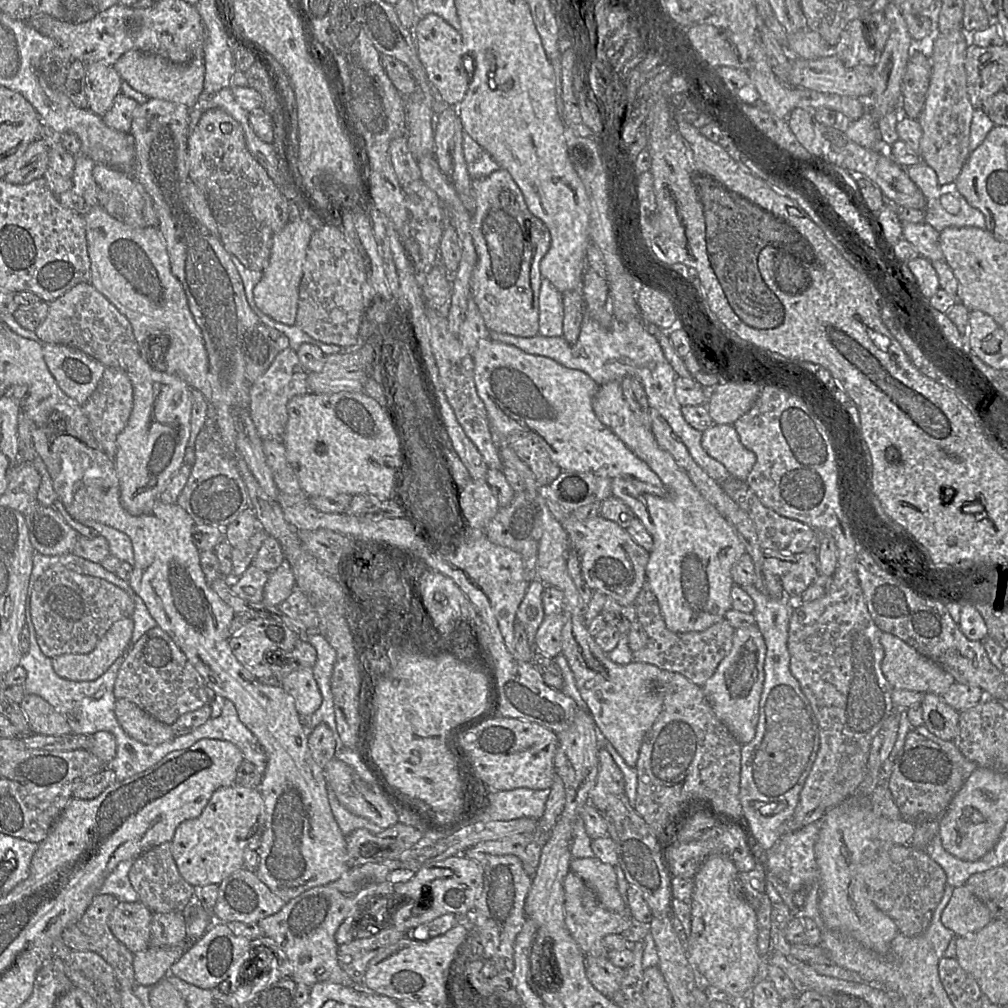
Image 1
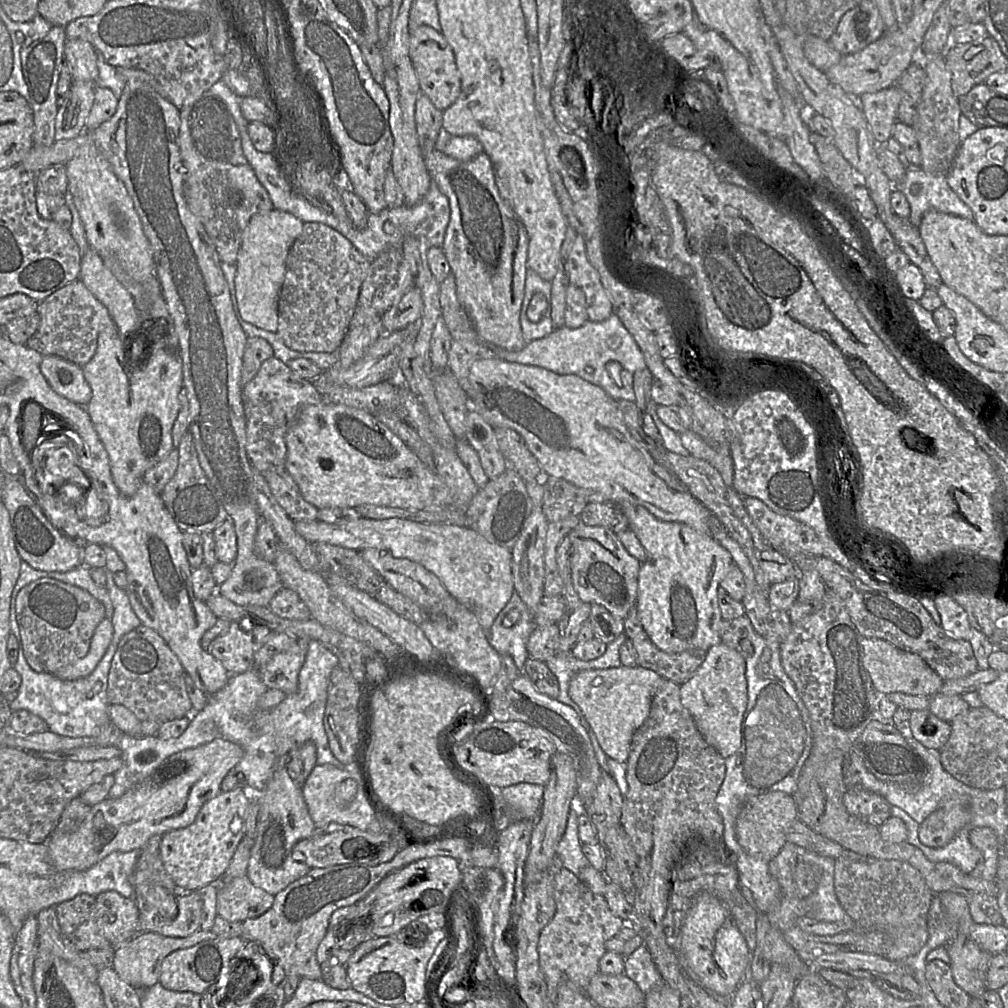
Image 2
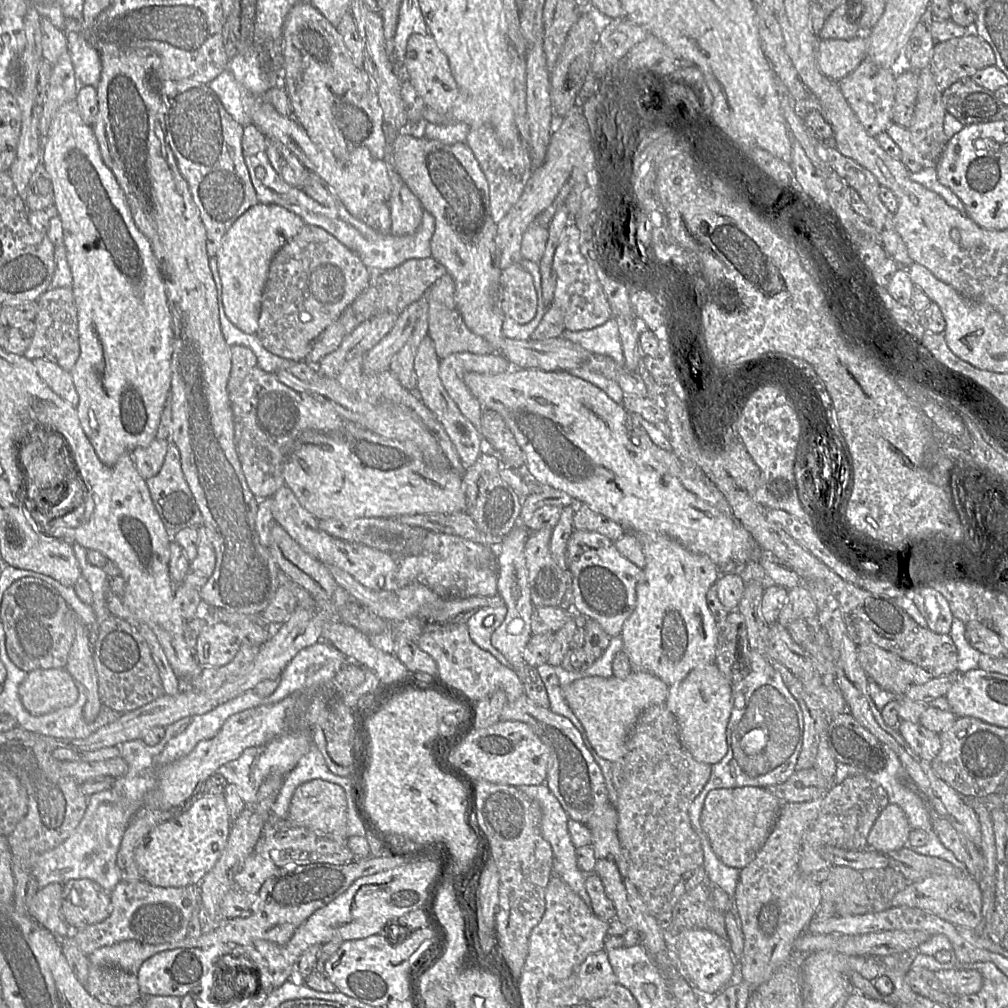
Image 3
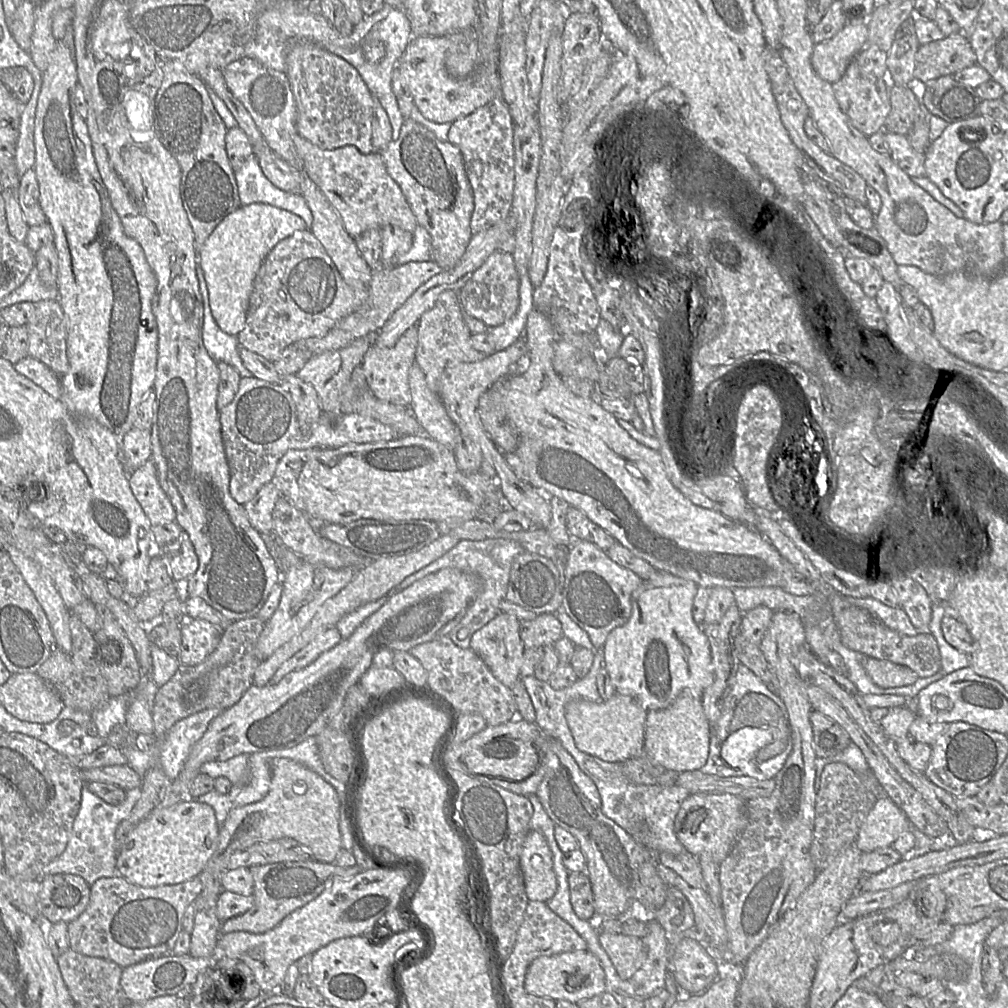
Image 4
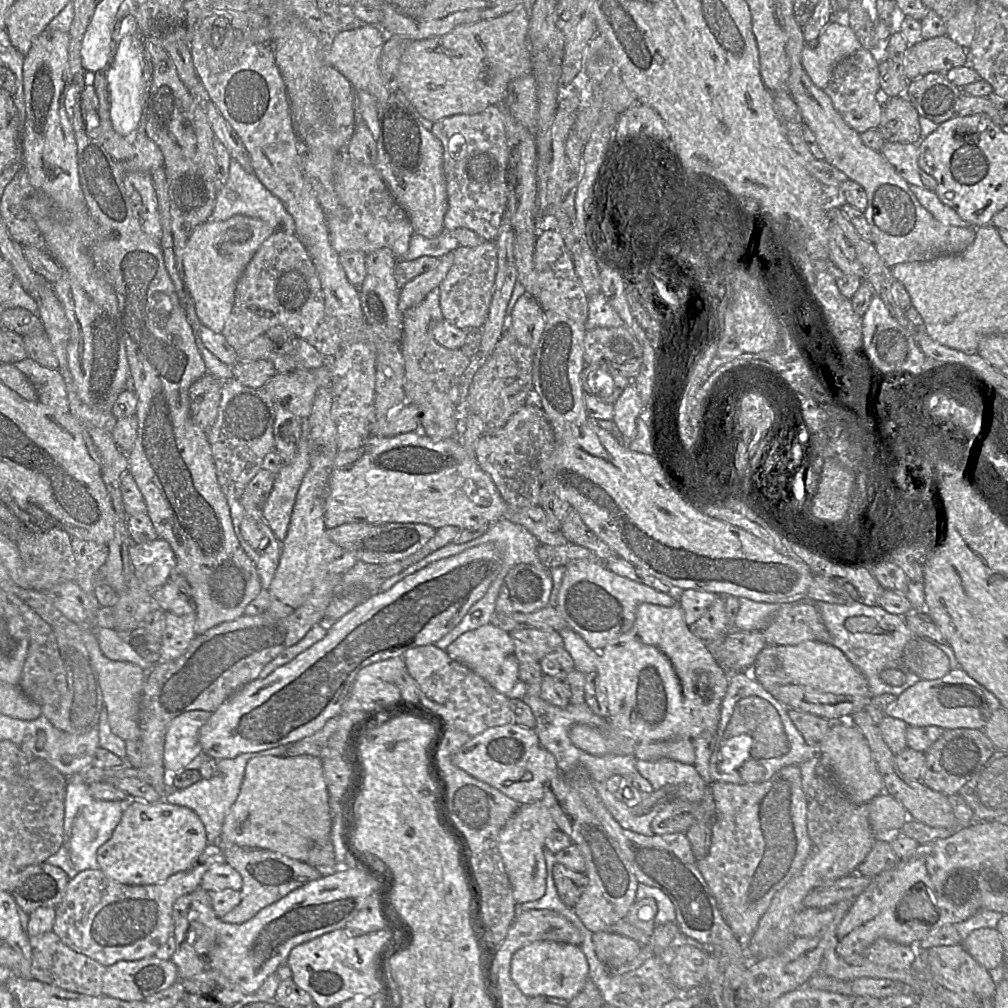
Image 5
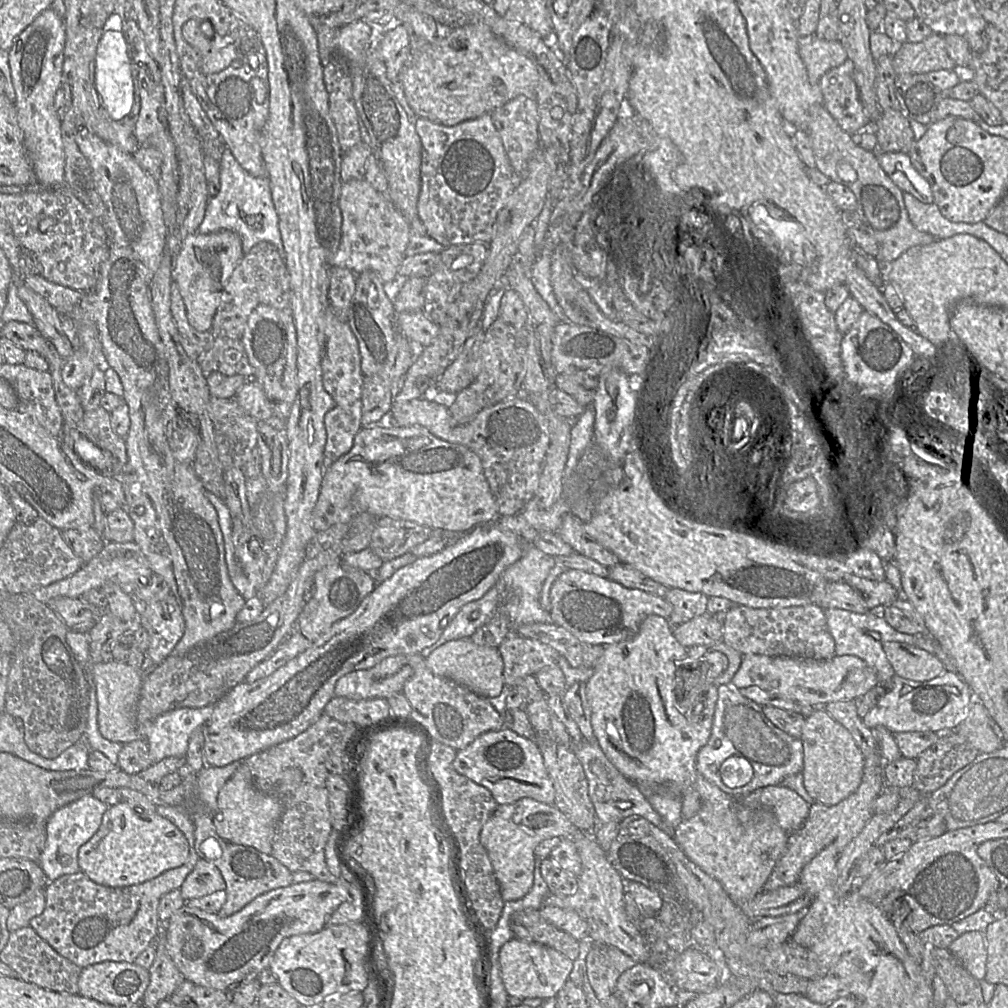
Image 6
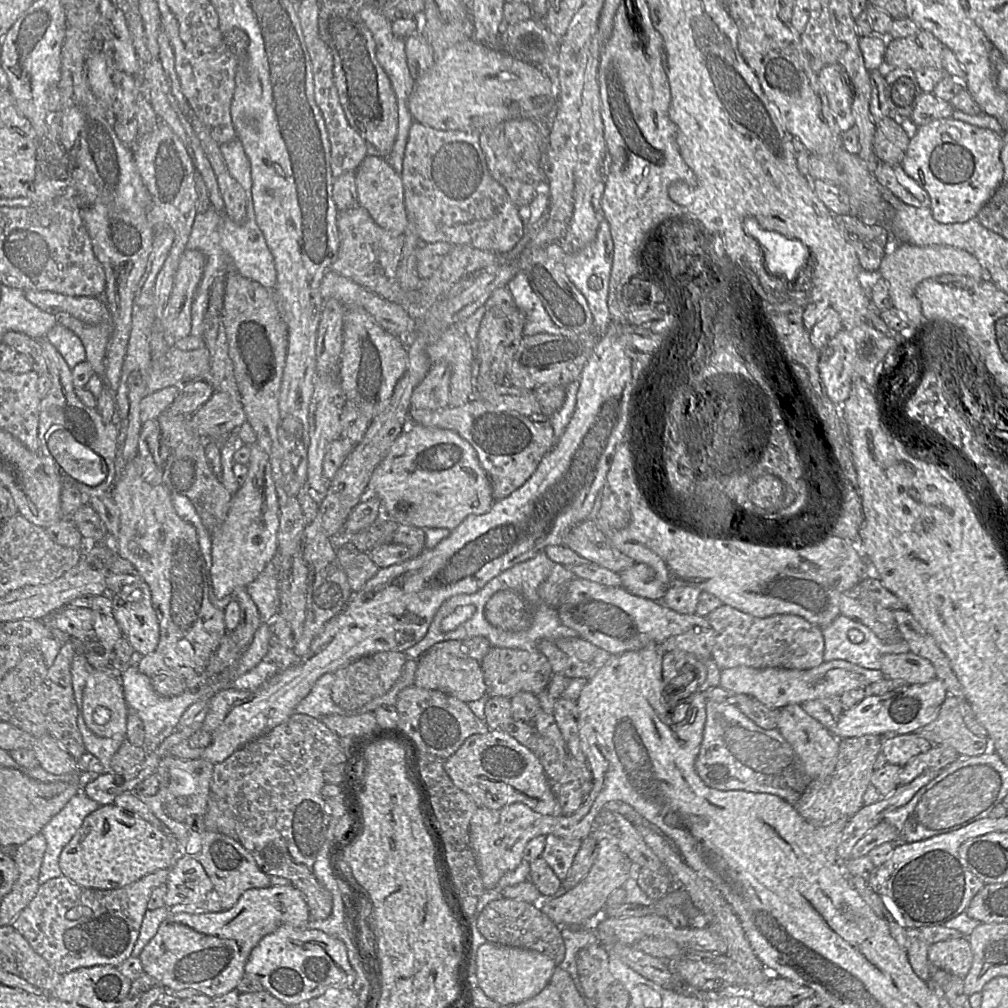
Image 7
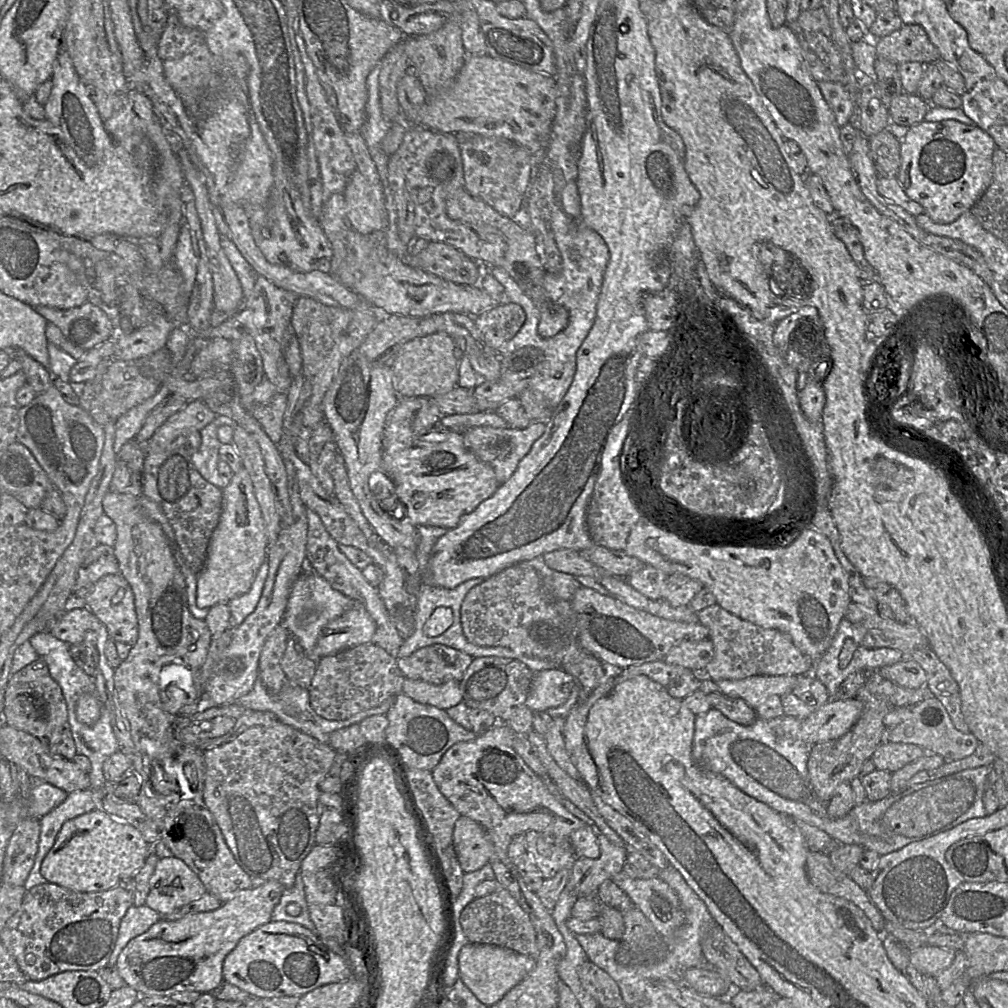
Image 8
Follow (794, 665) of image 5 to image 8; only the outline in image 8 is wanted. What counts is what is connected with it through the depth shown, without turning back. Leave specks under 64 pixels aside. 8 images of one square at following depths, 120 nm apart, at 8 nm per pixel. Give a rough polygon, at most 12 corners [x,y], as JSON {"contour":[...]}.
{"contour":[[755,675],[720,680],[724,694],[756,708],[772,695],[782,696],[797,676]]}

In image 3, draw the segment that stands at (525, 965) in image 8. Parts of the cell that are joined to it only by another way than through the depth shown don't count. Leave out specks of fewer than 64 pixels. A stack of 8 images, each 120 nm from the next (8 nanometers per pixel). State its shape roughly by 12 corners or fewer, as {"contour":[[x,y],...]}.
{"contour":[[606,950],[590,954],[576,972],[584,1002],[616,983]]}

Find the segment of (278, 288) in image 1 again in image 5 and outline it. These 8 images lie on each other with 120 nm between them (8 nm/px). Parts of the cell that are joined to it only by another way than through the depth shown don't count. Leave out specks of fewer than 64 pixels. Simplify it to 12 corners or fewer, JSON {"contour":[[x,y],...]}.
{"contour":[[234,215],[194,229],[183,282],[221,333],[240,276],[275,232]]}

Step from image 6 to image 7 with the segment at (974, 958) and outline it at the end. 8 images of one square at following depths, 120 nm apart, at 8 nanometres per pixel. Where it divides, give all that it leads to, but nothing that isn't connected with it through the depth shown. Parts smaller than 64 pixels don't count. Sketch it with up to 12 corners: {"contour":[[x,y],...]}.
{"contour":[[968,938],[929,945],[935,967],[965,978],[973,963]]}

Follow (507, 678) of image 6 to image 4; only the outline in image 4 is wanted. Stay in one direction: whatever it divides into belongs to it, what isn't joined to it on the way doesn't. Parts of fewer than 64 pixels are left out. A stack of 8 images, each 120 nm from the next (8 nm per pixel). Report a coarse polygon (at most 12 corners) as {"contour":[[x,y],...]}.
{"contour":[[555,613],[521,623],[525,649],[553,646],[563,636]]}

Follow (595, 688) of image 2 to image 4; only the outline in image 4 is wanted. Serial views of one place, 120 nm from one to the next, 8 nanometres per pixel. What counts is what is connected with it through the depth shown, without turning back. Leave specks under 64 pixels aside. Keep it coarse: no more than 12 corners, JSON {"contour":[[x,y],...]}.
{"contour":[[631,696],[569,702],[576,747],[607,762],[644,756],[648,710]]}

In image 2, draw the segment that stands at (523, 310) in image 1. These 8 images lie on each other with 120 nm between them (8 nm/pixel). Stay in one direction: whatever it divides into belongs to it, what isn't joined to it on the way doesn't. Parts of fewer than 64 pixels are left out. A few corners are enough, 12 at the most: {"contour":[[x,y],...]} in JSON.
{"contour":[[424,152],[482,339],[522,349],[529,239],[491,159]]}

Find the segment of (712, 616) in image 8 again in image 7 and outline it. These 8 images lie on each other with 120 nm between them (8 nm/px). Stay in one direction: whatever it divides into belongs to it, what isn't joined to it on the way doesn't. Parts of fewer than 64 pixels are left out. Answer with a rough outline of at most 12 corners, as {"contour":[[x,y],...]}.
{"contour":[[723,604],[706,619],[711,658],[803,670],[824,662],[823,629]]}

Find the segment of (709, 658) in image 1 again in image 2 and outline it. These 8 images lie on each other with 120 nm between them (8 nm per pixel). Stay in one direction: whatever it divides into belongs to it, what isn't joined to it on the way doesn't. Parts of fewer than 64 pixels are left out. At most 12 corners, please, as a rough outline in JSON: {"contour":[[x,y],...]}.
{"contour":[[635,605],[624,620],[637,665],[680,685],[704,650],[666,653],[643,629]]}

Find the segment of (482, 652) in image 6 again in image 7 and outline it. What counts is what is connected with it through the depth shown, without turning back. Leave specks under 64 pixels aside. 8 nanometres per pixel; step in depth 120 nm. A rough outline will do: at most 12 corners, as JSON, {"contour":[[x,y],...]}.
{"contour":[[430,651],[413,685],[463,702],[487,696],[480,661]]}

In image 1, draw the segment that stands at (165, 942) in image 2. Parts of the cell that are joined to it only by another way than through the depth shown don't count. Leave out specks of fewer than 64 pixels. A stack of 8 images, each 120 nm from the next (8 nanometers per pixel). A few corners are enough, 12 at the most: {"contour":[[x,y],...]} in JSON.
{"contour":[[191,944],[135,953],[136,985],[153,987]]}

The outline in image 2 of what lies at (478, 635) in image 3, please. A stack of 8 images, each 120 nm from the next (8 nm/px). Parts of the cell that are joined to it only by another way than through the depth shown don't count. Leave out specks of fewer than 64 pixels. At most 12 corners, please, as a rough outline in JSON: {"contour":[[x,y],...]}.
{"contour":[[515,592],[487,639],[521,671],[536,628]]}

